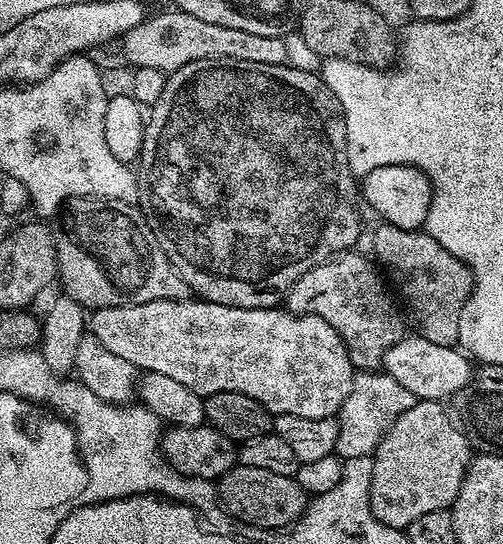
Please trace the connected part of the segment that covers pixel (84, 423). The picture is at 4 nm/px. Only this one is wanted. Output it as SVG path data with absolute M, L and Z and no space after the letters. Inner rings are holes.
M102 400L98 403L98 411L86 411L86 419L80 419L80 433L75 433L75 441L78 442L78 452L90 482L89 498L101 501L133 495L161 495L173 499L175 503L192 504L207 524L214 525L218 511L220 515L215 480L192 477L176 470L162 451L162 419L147 407L132 406ZM193 487L194 495L190 492Z

